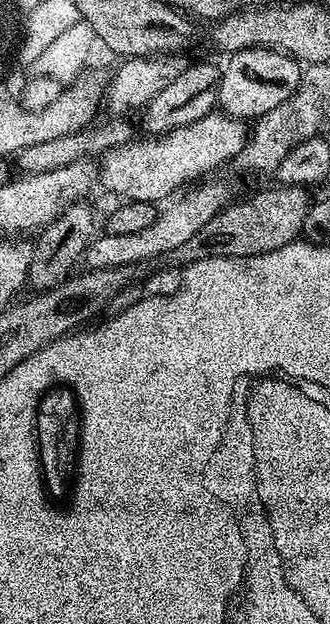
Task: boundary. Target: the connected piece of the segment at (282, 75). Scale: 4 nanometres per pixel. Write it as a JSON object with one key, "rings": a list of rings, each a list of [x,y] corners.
{"rings":[[[245,48],[229,53],[227,60],[230,61],[221,65],[218,108],[243,122],[253,122],[268,114],[268,110],[276,110],[276,106],[288,99],[302,80],[299,61],[275,48]]]}

